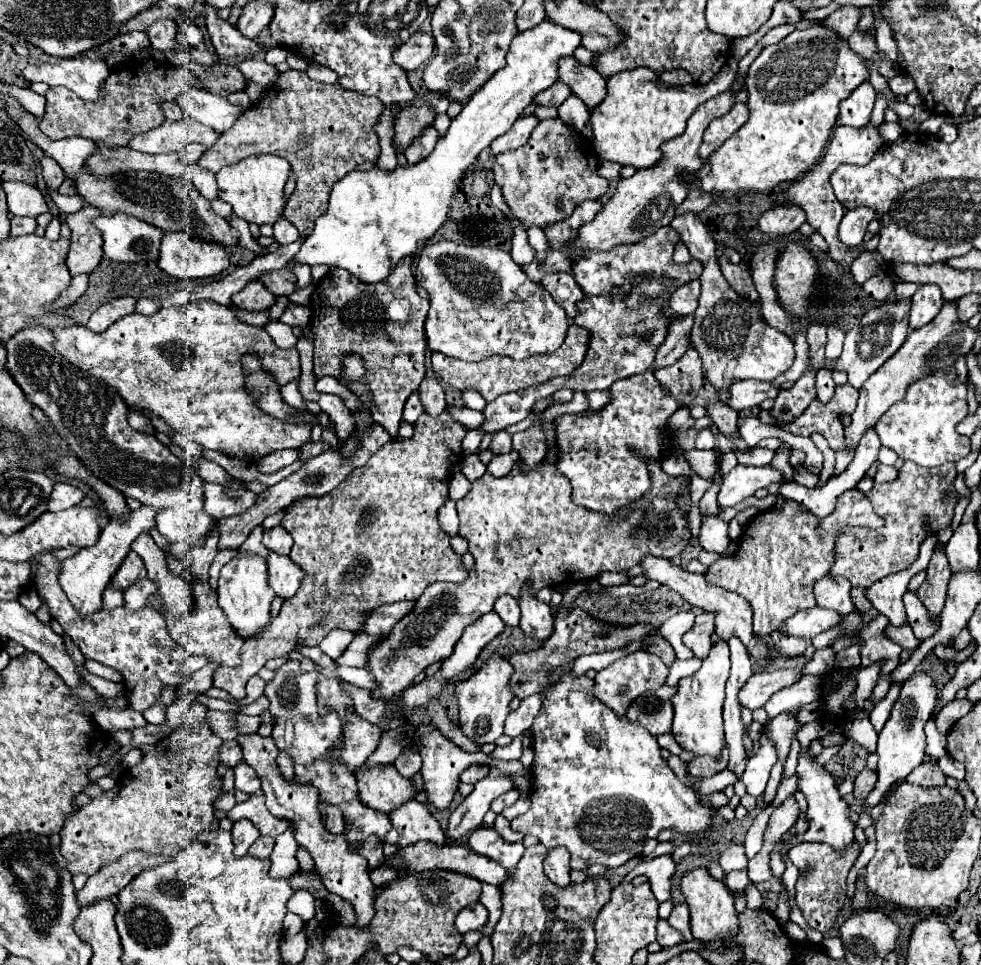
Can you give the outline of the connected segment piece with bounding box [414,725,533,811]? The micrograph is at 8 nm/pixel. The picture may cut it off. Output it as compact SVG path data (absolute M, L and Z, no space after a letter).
M422 725L420 729L416 729L414 735L414 745L418 747L418 753L422 757L422 779L424 779L424 791L428 797L428 803L432 807L436 807L438 811L444 811L450 807L454 794L460 783L460 775L464 773L466 767L477 763L489 765L492 768L497 768L504 773L523 773L525 779L529 782L529 789L533 787L533 778L529 771L523 771L523 766L520 760L502 761L492 759L484 753L466 753L460 747L456 747L452 741L448 741L436 727L432 725Z

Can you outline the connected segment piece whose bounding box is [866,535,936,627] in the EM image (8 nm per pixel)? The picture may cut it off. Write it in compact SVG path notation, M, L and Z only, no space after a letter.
M936 535L928 537L928 541L924 541L924 545L920 547L918 559L908 569L876 581L876 585L872 585L868 589L866 597L874 603L874 609L878 613L884 613L890 619L890 625L900 627L900 625L908 623L904 603L902 603L902 595L906 593L908 581L916 573L920 573L920 571L924 571L928 567L928 561L930 561L930 557L934 553L934 547L936 547Z

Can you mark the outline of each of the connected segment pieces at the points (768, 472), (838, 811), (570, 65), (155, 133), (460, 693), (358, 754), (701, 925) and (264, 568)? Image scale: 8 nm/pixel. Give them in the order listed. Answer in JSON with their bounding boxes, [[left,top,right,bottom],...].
[[718,465,784,509],[791,749,854,849],[560,57,606,111],[130,117,220,153],[454,655,514,743],[338,717,382,769],[682,869,738,943],[218,553,274,639]]

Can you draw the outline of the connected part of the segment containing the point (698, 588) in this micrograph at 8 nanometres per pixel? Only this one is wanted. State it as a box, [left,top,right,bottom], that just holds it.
[642,557,772,671]

